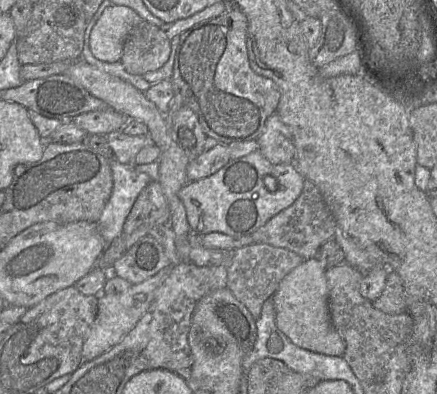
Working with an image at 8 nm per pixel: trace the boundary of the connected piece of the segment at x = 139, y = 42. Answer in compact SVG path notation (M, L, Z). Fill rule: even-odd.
M142 20L126 37L121 63L133 75L163 67L171 53L171 40L157 26Z

